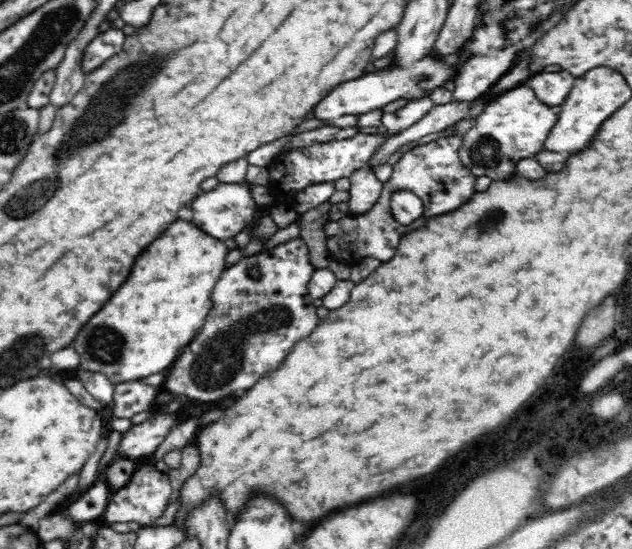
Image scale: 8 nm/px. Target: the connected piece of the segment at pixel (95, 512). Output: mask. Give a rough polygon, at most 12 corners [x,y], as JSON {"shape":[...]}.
{"shape":[[105,482],[91,486],[65,516],[79,525],[99,522],[109,496]]}

